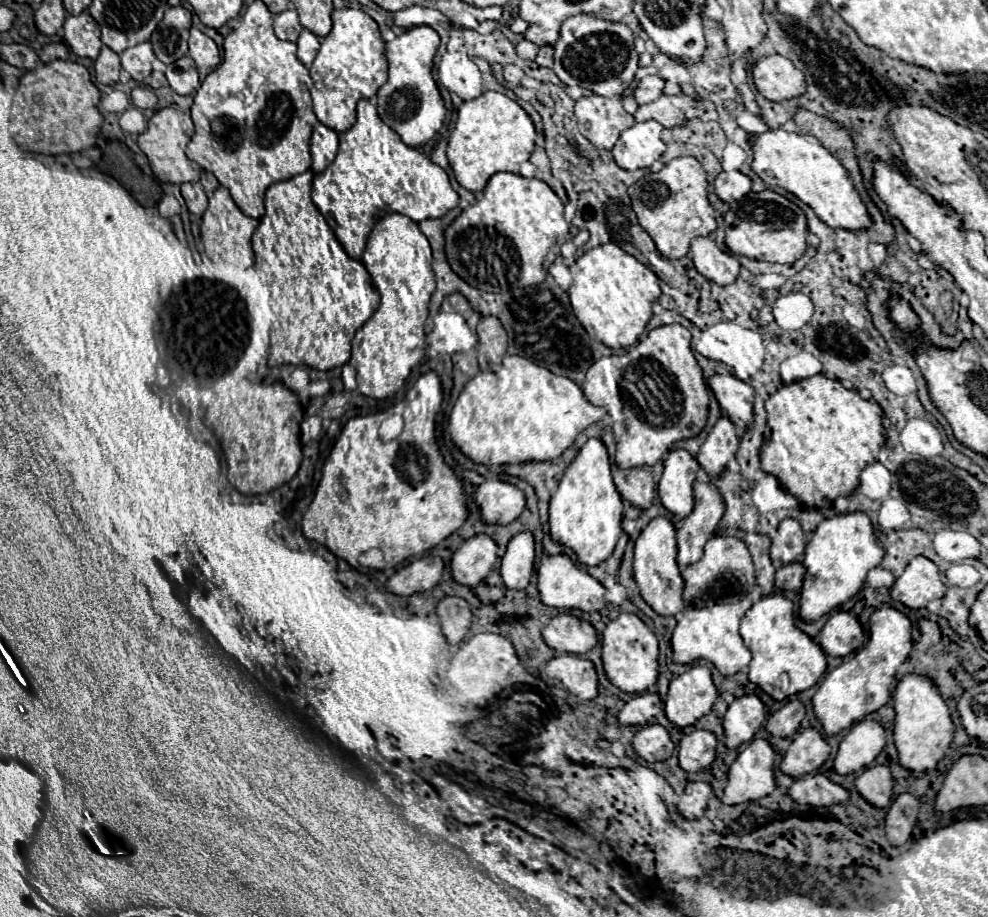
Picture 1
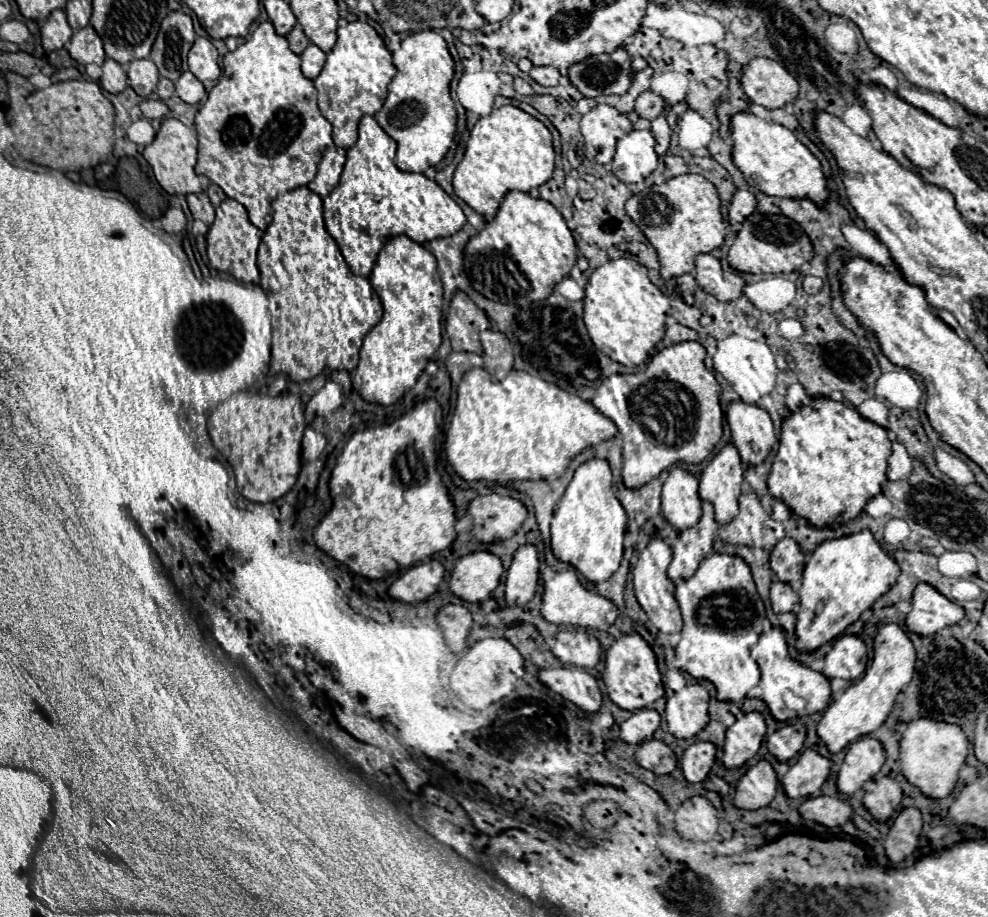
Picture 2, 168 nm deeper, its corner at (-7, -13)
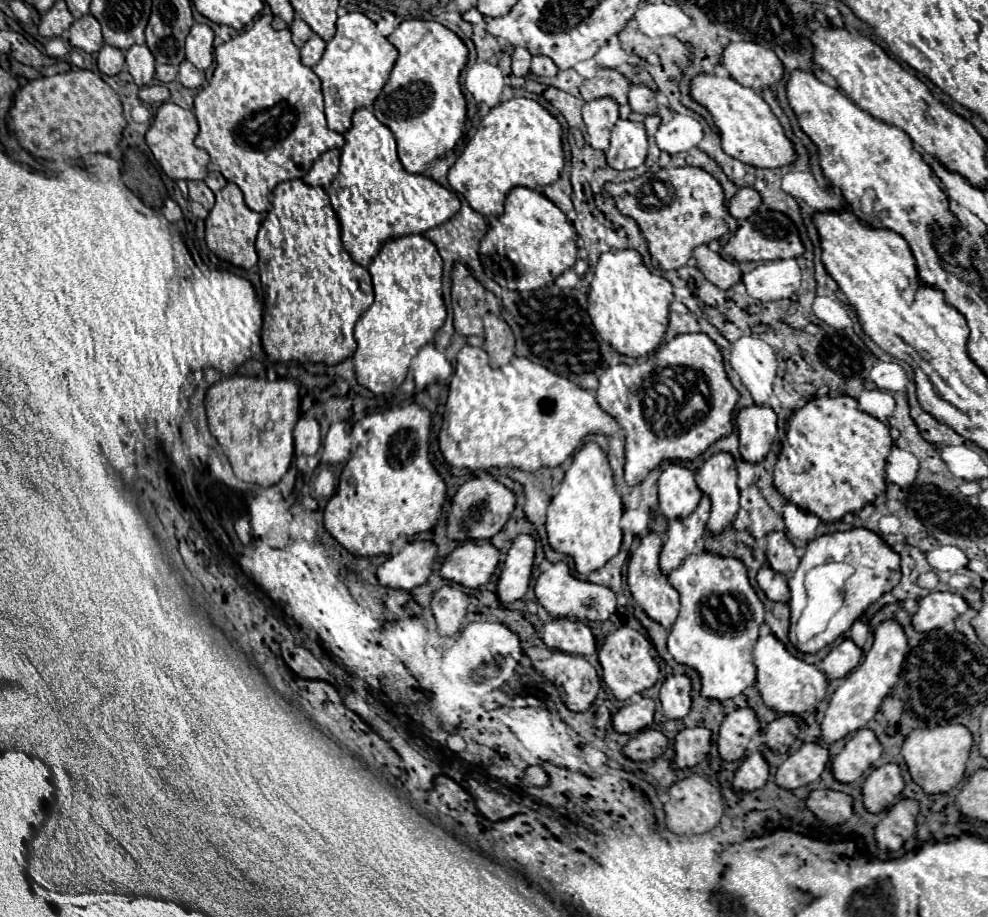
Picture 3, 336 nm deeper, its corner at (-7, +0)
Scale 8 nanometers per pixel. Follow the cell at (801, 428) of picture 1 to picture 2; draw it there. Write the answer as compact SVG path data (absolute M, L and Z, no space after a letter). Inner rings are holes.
M812 398L810 404L792 412L782 422L780 448L774 458L768 488L774 498L780 498L794 514L806 518L812 526L826 526L832 522L846 522L858 516L864 506L882 492L890 456L890 440L886 428L866 420L854 406L834 402L830 398Z

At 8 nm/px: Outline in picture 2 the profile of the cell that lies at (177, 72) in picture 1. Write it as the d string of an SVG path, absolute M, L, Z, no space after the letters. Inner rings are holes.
M184 72L178 78L178 82L176 82L176 94L186 104L200 104L206 98L206 90L204 90L202 82L192 72Z

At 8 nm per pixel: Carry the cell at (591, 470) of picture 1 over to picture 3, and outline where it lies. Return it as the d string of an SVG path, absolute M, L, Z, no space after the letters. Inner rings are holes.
M586 443L572 459L566 471L560 491L552 497L546 513L548 543L558 553L572 557L578 573L592 573L612 559L622 543L622 501L614 487L612 467L608 457L596 443Z

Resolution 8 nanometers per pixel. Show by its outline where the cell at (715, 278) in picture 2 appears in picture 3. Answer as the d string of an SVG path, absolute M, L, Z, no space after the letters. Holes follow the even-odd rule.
M698 245L694 249L694 257L696 257L698 269L704 273L704 277L720 289L730 289L732 285L736 285L742 279L738 265L722 259L718 253L710 251L706 245Z

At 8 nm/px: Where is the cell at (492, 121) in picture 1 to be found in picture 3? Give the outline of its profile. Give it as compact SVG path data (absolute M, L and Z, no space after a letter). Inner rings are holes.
M510 99L490 109L476 135L470 139L458 161L448 171L448 183L462 193L468 205L484 215L498 217L504 211L504 199L514 187L546 187L556 183L564 167L562 127L532 99Z

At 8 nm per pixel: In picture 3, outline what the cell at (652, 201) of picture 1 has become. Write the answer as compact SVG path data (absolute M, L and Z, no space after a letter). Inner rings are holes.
M668 167L654 175L644 173L624 183L604 183L604 191L614 199L622 215L632 217L650 249L650 263L656 269L680 269L692 257L694 247L720 239L728 233L725 221L729 215L724 205L720 183L700 167Z

